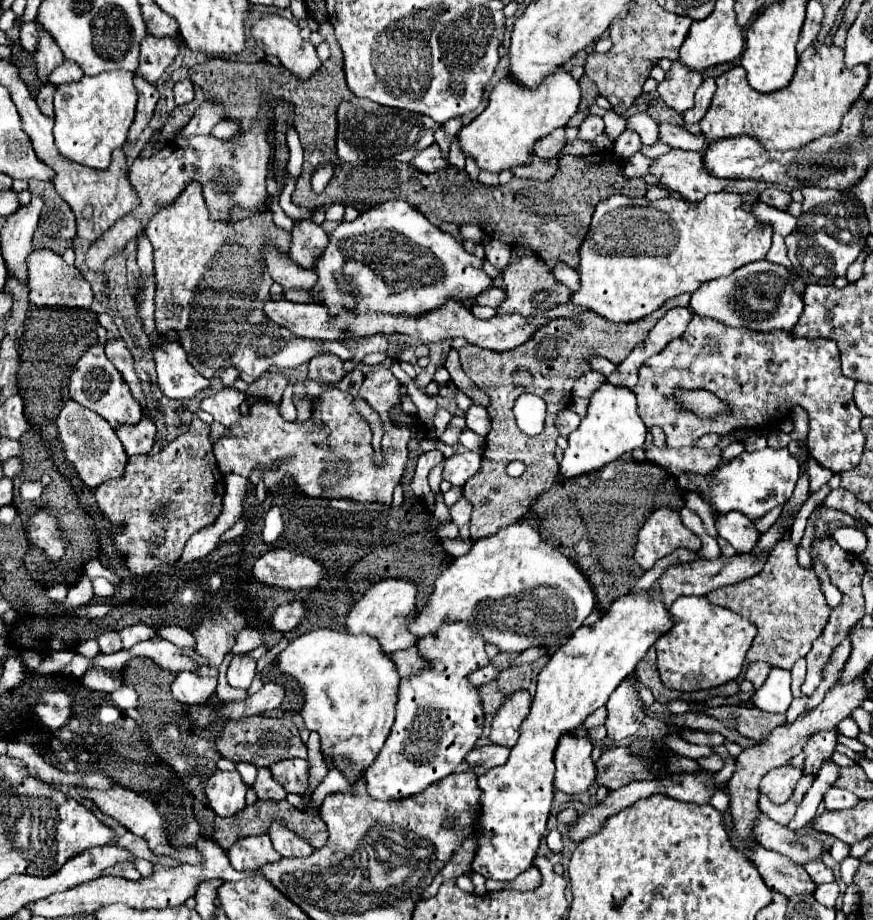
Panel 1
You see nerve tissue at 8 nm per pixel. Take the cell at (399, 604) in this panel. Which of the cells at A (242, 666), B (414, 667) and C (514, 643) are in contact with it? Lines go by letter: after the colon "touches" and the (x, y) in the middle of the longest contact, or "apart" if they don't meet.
A: apart
B: touches (403, 649)
C: touches (407, 626)

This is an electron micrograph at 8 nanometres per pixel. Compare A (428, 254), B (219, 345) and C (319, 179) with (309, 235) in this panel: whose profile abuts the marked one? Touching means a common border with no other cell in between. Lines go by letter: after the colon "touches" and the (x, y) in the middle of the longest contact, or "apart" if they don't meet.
A: touches (323, 252)
B: touches (290, 243)
C: apart

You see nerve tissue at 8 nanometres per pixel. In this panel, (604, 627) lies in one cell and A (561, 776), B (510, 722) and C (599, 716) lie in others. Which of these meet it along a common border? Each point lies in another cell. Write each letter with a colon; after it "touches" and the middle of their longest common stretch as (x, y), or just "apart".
A: touches (554, 753)
B: touches (521, 725)
C: touches (592, 713)

